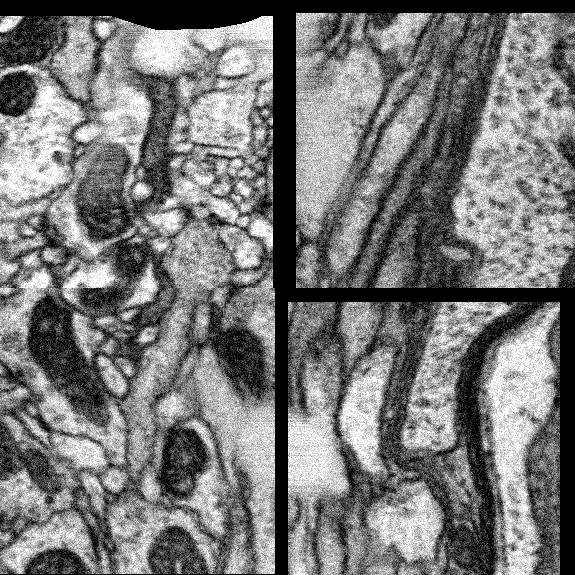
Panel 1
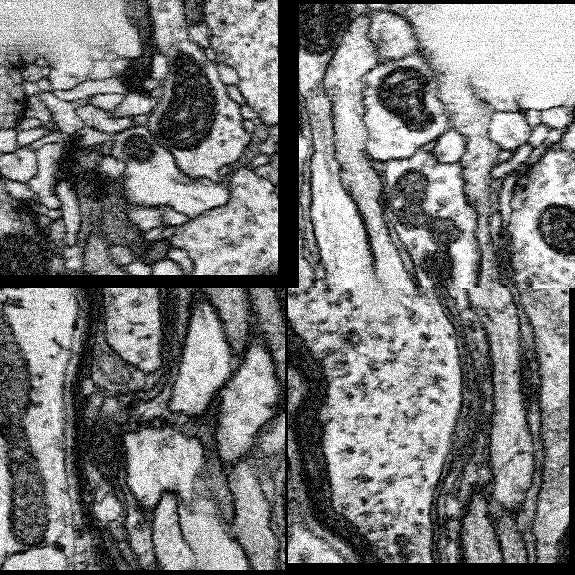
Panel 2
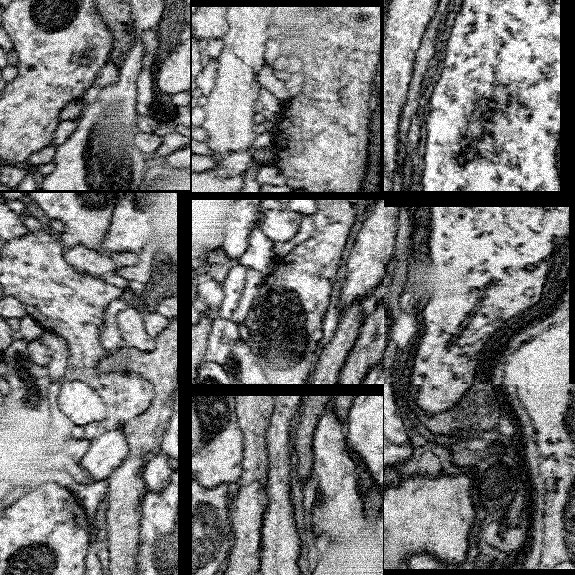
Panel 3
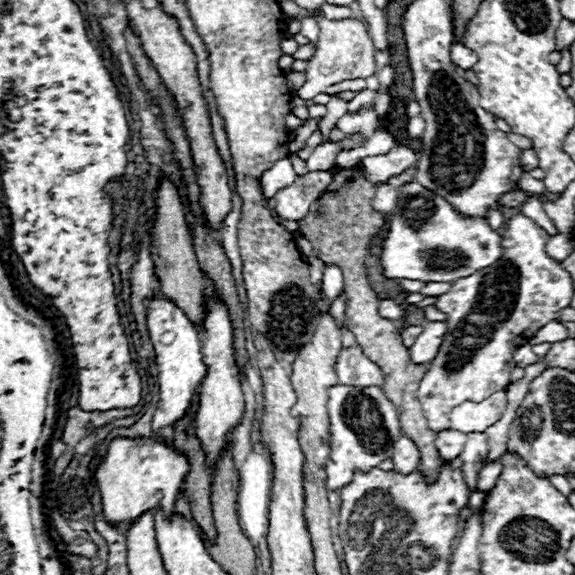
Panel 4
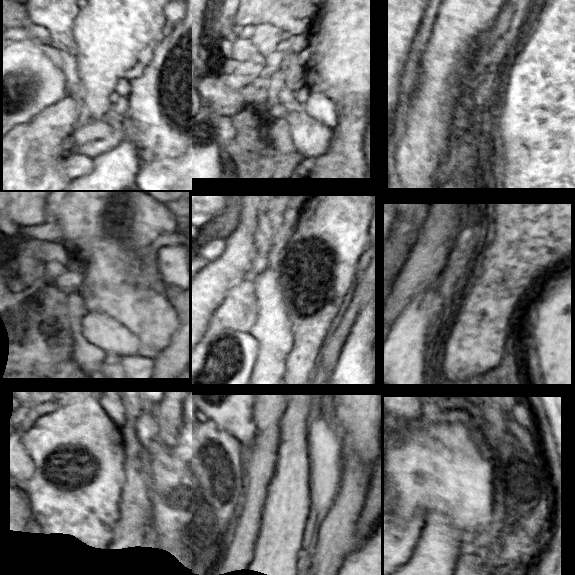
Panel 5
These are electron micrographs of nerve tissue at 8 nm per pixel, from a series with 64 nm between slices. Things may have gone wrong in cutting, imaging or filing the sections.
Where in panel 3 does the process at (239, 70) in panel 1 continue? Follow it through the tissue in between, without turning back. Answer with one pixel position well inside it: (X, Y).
(210, 21)

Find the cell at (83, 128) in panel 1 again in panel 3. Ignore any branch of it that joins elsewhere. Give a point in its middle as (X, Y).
(107, 75)

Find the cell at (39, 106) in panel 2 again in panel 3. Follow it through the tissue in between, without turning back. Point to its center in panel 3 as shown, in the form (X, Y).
(237, 223)

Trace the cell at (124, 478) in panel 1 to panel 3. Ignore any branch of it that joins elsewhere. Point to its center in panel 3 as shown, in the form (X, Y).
(107, 452)

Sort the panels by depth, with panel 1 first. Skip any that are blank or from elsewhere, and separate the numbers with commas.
1, 4, 5, 2, 3

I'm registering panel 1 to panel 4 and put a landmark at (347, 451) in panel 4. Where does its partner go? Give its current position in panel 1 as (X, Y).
(203, 493)

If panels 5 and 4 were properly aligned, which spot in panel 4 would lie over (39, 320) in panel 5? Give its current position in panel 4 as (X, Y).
(550, 401)

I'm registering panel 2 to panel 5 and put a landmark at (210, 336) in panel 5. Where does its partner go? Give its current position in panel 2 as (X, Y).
(423, 75)

